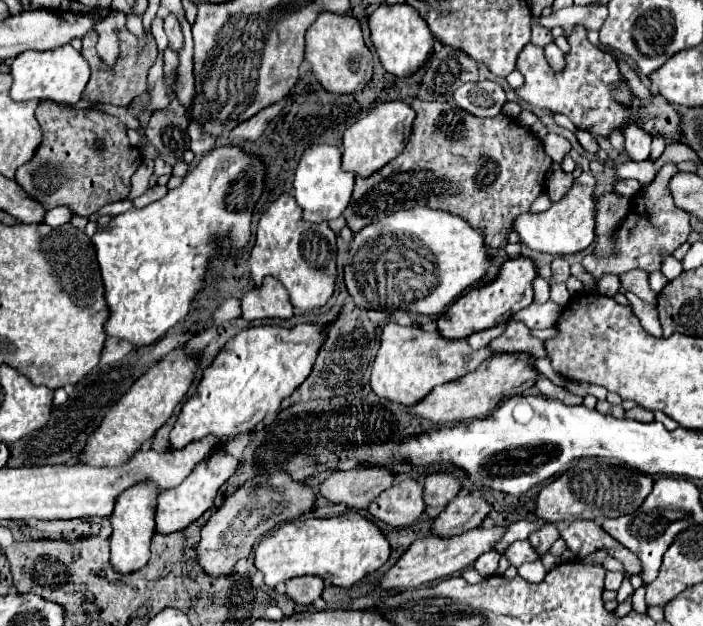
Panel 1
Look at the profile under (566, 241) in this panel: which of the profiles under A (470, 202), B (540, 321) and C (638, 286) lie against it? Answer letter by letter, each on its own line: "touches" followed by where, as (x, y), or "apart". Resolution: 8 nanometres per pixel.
A: touches (517, 217)
B: apart
C: apart

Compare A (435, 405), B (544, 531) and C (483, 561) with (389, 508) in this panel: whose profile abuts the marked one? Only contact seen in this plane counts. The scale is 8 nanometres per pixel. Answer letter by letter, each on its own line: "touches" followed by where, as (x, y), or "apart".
A: apart
B: apart
C: apart

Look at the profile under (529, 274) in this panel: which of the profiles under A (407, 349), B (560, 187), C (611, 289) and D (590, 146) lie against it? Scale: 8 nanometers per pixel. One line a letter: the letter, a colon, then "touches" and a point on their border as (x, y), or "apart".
A: touches (447, 338)
B: apart
C: apart
D: apart

